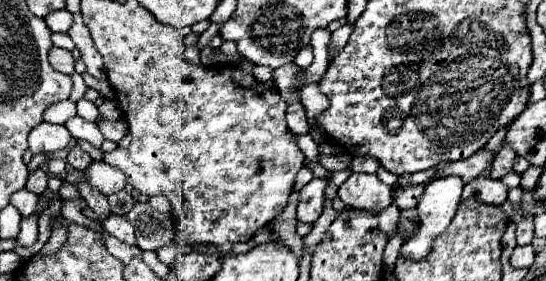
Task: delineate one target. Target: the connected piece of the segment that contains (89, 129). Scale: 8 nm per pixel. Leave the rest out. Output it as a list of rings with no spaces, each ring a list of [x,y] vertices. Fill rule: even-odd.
[[[80,115],[68,119],[68,121],[64,123],[64,127],[68,127],[68,131],[72,133],[74,139],[84,139],[84,141],[92,143],[94,147],[100,147],[102,141],[104,141],[104,135],[100,133],[100,129],[98,129],[94,123],[82,119]]]

